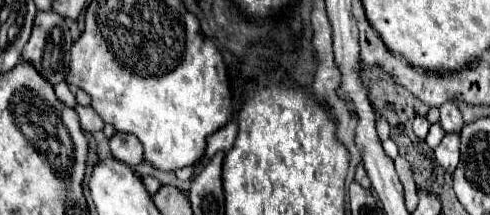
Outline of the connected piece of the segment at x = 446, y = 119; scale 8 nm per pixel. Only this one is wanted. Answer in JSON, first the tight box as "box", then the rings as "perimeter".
{"box":[439,101,465,133],"perimeter":[[[447,101],[445,105],[439,107],[439,111],[441,111],[439,123],[447,133],[459,133],[463,129],[463,125],[465,125],[463,115],[461,115],[461,111],[459,111],[455,101]]]}

